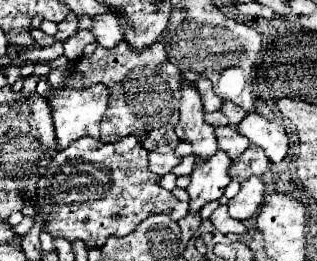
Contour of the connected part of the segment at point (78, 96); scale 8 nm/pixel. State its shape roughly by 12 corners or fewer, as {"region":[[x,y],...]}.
{"region":[[104,85],[50,89],[54,133],[64,149],[100,139],[108,107]]}

